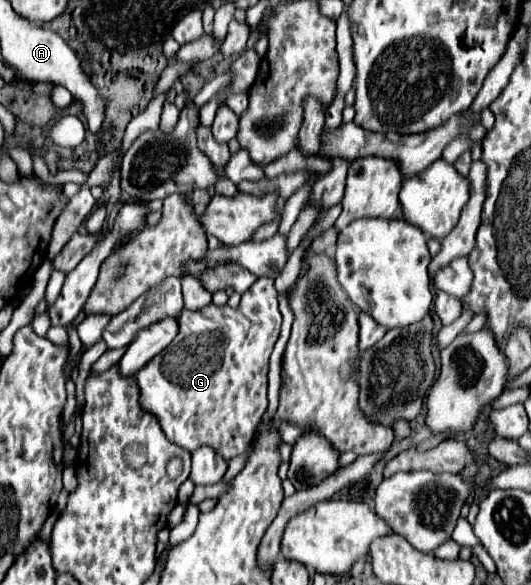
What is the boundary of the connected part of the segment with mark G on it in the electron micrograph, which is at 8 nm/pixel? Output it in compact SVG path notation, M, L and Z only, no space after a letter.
M259 278L251 290L241 294L237 310L229 306L209 304L203 310L183 310L179 316L179 334L163 348L139 374L135 374L139 386L141 408L155 416L169 442L187 452L195 452L201 446L213 448L225 460L243 454L255 434L267 410L267 370L273 344L279 336L281 312L277 308L277 290L271 278Z

